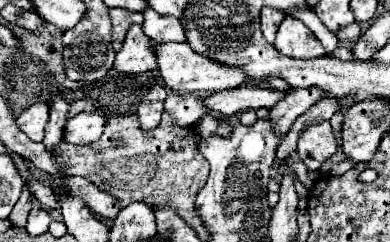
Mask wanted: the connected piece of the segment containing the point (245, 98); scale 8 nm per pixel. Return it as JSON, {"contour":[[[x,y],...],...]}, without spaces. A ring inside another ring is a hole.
{"contour":[[[238,87],[238,89],[230,89],[230,91],[216,91],[208,97],[204,97],[204,109],[218,109],[218,113],[222,115],[234,115],[234,113],[242,113],[248,109],[258,109],[258,107],[266,107],[272,109],[280,97],[284,97],[286,93],[276,91],[276,89],[262,89],[262,87]]]}

